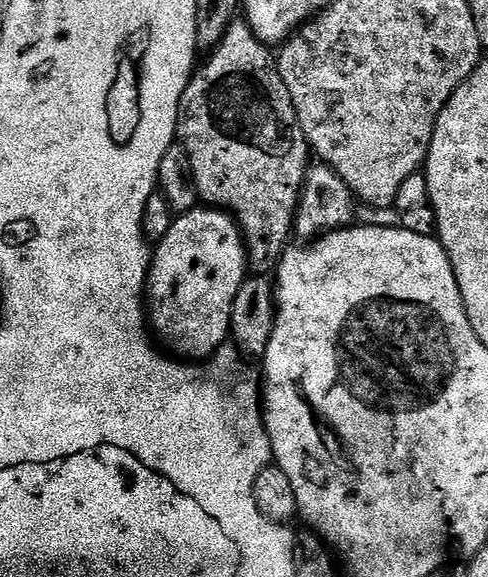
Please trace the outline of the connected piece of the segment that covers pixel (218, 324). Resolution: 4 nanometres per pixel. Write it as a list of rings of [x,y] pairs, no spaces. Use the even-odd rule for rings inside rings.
[[[198,205],[191,211],[178,214],[174,218],[171,229],[167,229],[167,237],[163,237],[152,252],[147,280],[147,319],[155,332],[156,338],[158,340],[161,338],[165,342],[166,348],[164,347],[164,350],[185,361],[204,361],[210,355],[214,355],[220,347],[226,346],[227,340],[230,338],[231,305],[235,305],[235,293],[239,293],[239,289],[246,278],[247,256],[245,254],[245,240],[241,238],[241,228],[237,226],[237,222],[233,220],[232,215],[216,209],[210,209],[205,205]]]

